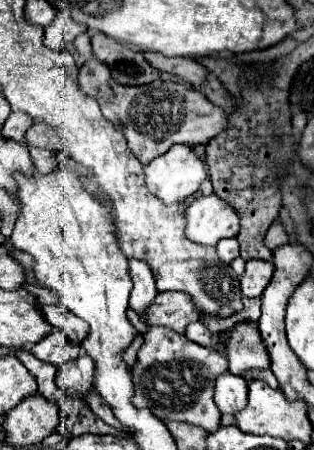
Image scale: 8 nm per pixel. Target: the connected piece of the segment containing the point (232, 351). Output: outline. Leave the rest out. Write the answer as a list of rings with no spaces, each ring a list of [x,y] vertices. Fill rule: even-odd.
[[[256,323],[248,325],[248,341],[238,339],[238,335],[226,335],[226,357],[230,363],[230,373],[244,375],[252,369],[268,369],[270,367],[270,355],[266,345],[262,343],[260,331]]]

